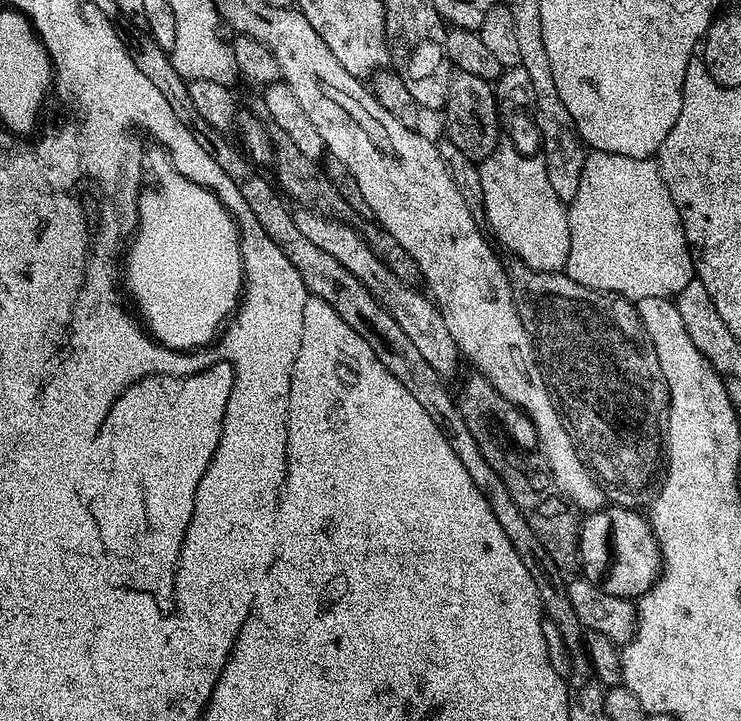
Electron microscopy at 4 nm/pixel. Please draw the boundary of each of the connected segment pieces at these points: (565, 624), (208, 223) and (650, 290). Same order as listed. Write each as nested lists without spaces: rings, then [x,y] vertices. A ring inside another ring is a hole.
[[[128,14],[121,15],[119,19],[115,21],[116,31],[123,36],[125,44],[128,45],[134,58],[134,66],[138,66],[138,70],[142,70],[142,74],[146,74],[146,78],[150,78],[154,86],[158,86],[158,90],[162,90],[165,101],[170,102],[174,114],[178,114],[178,118],[182,118],[183,124],[194,134],[194,138],[198,138],[198,142],[202,142],[202,146],[208,148],[210,158],[214,158],[214,162],[222,166],[222,171],[230,174],[239,203],[250,206],[254,218],[258,218],[258,226],[262,226],[265,234],[280,247],[282,254],[290,258],[298,274],[302,274],[302,282],[306,286],[309,297],[321,300],[324,306],[334,306],[336,317],[342,318],[342,322],[346,322],[346,326],[350,326],[353,332],[362,334],[365,345],[372,351],[372,355],[378,357],[380,365],[386,366],[386,370],[394,374],[395,380],[402,382],[404,389],[410,390],[411,396],[418,402],[420,411],[434,418],[444,443],[449,444],[452,453],[460,460],[460,467],[467,470],[468,477],[472,479],[476,489],[488,499],[490,510],[494,510],[494,518],[498,518],[500,531],[506,534],[508,547],[518,554],[518,558],[522,558],[522,566],[530,570],[530,578],[534,578],[540,595],[543,615],[547,617],[550,624],[552,619],[552,624],[560,631],[566,647],[583,649],[586,644],[586,629],[578,622],[574,614],[574,606],[570,606],[568,580],[565,573],[561,572],[559,566],[552,561],[550,554],[546,554],[546,546],[538,542],[538,534],[530,530],[530,524],[526,522],[522,510],[518,510],[518,502],[510,498],[510,490],[506,490],[500,475],[490,466],[490,462],[486,462],[486,458],[482,458],[478,442],[474,442],[474,434],[470,434],[462,418],[459,403],[454,399],[453,393],[452,396],[448,393],[448,388],[444,385],[447,384],[445,377],[440,376],[438,370],[434,370],[434,366],[426,362],[426,358],[422,358],[421,352],[414,347],[414,342],[406,338],[402,326],[394,322],[392,315],[372,297],[370,290],[366,290],[362,282],[358,282],[358,278],[354,278],[354,274],[350,274],[350,270],[346,270],[346,266],[342,266],[342,262],[338,262],[324,250],[318,250],[314,242],[307,241],[299,233],[293,209],[286,203],[277,185],[269,177],[268,181],[254,165],[250,164],[227,140],[228,136],[223,131],[210,126],[210,123],[198,114],[198,110],[194,108],[193,99],[190,98],[189,81],[183,80],[178,70],[174,70],[171,55],[156,45],[147,27],[139,23],[136,25],[132,21],[135,19]]]
[[[152,146],[152,149],[148,152],[148,168],[152,171],[152,184],[146,185],[145,188],[143,185],[139,189],[136,201],[138,223],[136,231],[127,245],[126,259],[123,261],[122,271],[127,274],[128,280],[132,280],[132,292],[136,292],[136,300],[140,300],[140,308],[144,308],[144,316],[148,316],[148,324],[152,324],[154,330],[152,339],[157,344],[163,344],[166,348],[184,354],[189,350],[203,349],[205,347],[203,344],[210,343],[212,339],[213,343],[217,339],[218,333],[225,327],[226,321],[235,313],[239,305],[244,287],[244,267],[242,266],[242,254],[238,243],[238,229],[235,220],[232,218],[231,211],[225,208],[224,203],[213,192],[198,186],[194,182],[190,182],[190,178],[182,175],[172,164],[172,159],[168,157],[168,153],[163,148]]]
[[[589,151],[584,158],[584,169],[582,170],[582,182],[578,182],[578,194],[567,205],[568,221],[570,222],[570,254],[566,258],[563,271],[574,282],[578,282],[587,288],[593,288],[599,292],[611,292],[619,294],[625,300],[633,302],[642,298],[675,298],[694,279],[692,267],[692,249],[688,239],[684,237],[684,227],[678,206],[674,206],[674,198],[670,198],[670,190],[660,173],[659,163],[649,158],[626,158],[626,154],[610,154],[609,152]]]

